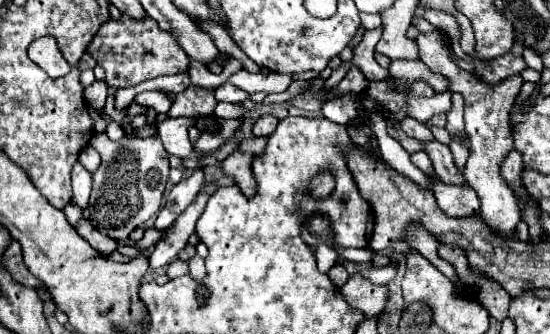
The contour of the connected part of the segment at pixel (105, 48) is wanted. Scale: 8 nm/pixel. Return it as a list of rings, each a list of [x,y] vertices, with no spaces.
[[[122,16],[120,20],[110,18],[94,34],[90,44],[86,46],[86,52],[98,62],[98,66],[104,68],[106,84],[114,88],[128,88],[148,78],[188,70],[188,54],[184,54],[178,42],[170,34],[164,34],[150,18],[146,18],[144,22],[136,22],[128,16]]]

